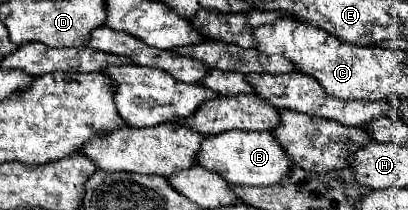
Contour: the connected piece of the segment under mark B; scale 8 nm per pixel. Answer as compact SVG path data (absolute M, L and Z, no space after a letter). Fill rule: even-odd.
M225 131L219 135L205 135L195 165L221 175L229 185L265 187L281 183L293 163L289 161L281 145L269 135L269 131Z

